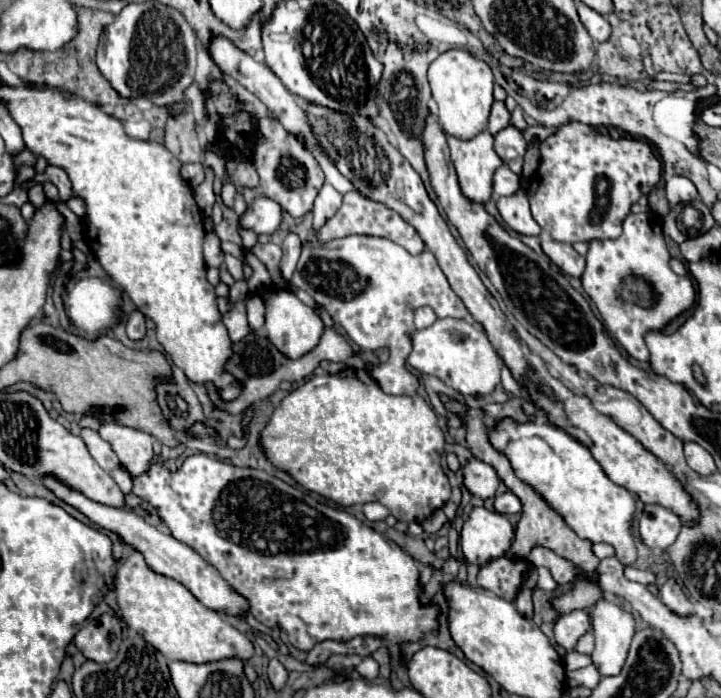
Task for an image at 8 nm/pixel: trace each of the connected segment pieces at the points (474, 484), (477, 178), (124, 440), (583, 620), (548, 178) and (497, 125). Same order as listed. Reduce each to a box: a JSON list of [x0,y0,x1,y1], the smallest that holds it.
[[461,458,499,500],[447,130,503,204],[99,422,153,478],[555,610,591,650],[527,122,661,242],[489,102,511,134]]

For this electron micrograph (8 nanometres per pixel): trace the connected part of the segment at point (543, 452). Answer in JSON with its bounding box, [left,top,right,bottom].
[489,418,637,566]

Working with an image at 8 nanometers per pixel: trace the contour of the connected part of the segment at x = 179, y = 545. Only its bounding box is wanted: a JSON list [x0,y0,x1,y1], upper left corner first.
[43,476,247,616]

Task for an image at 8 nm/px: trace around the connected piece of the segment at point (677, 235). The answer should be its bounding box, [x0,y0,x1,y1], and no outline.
[663,206,687,244]

